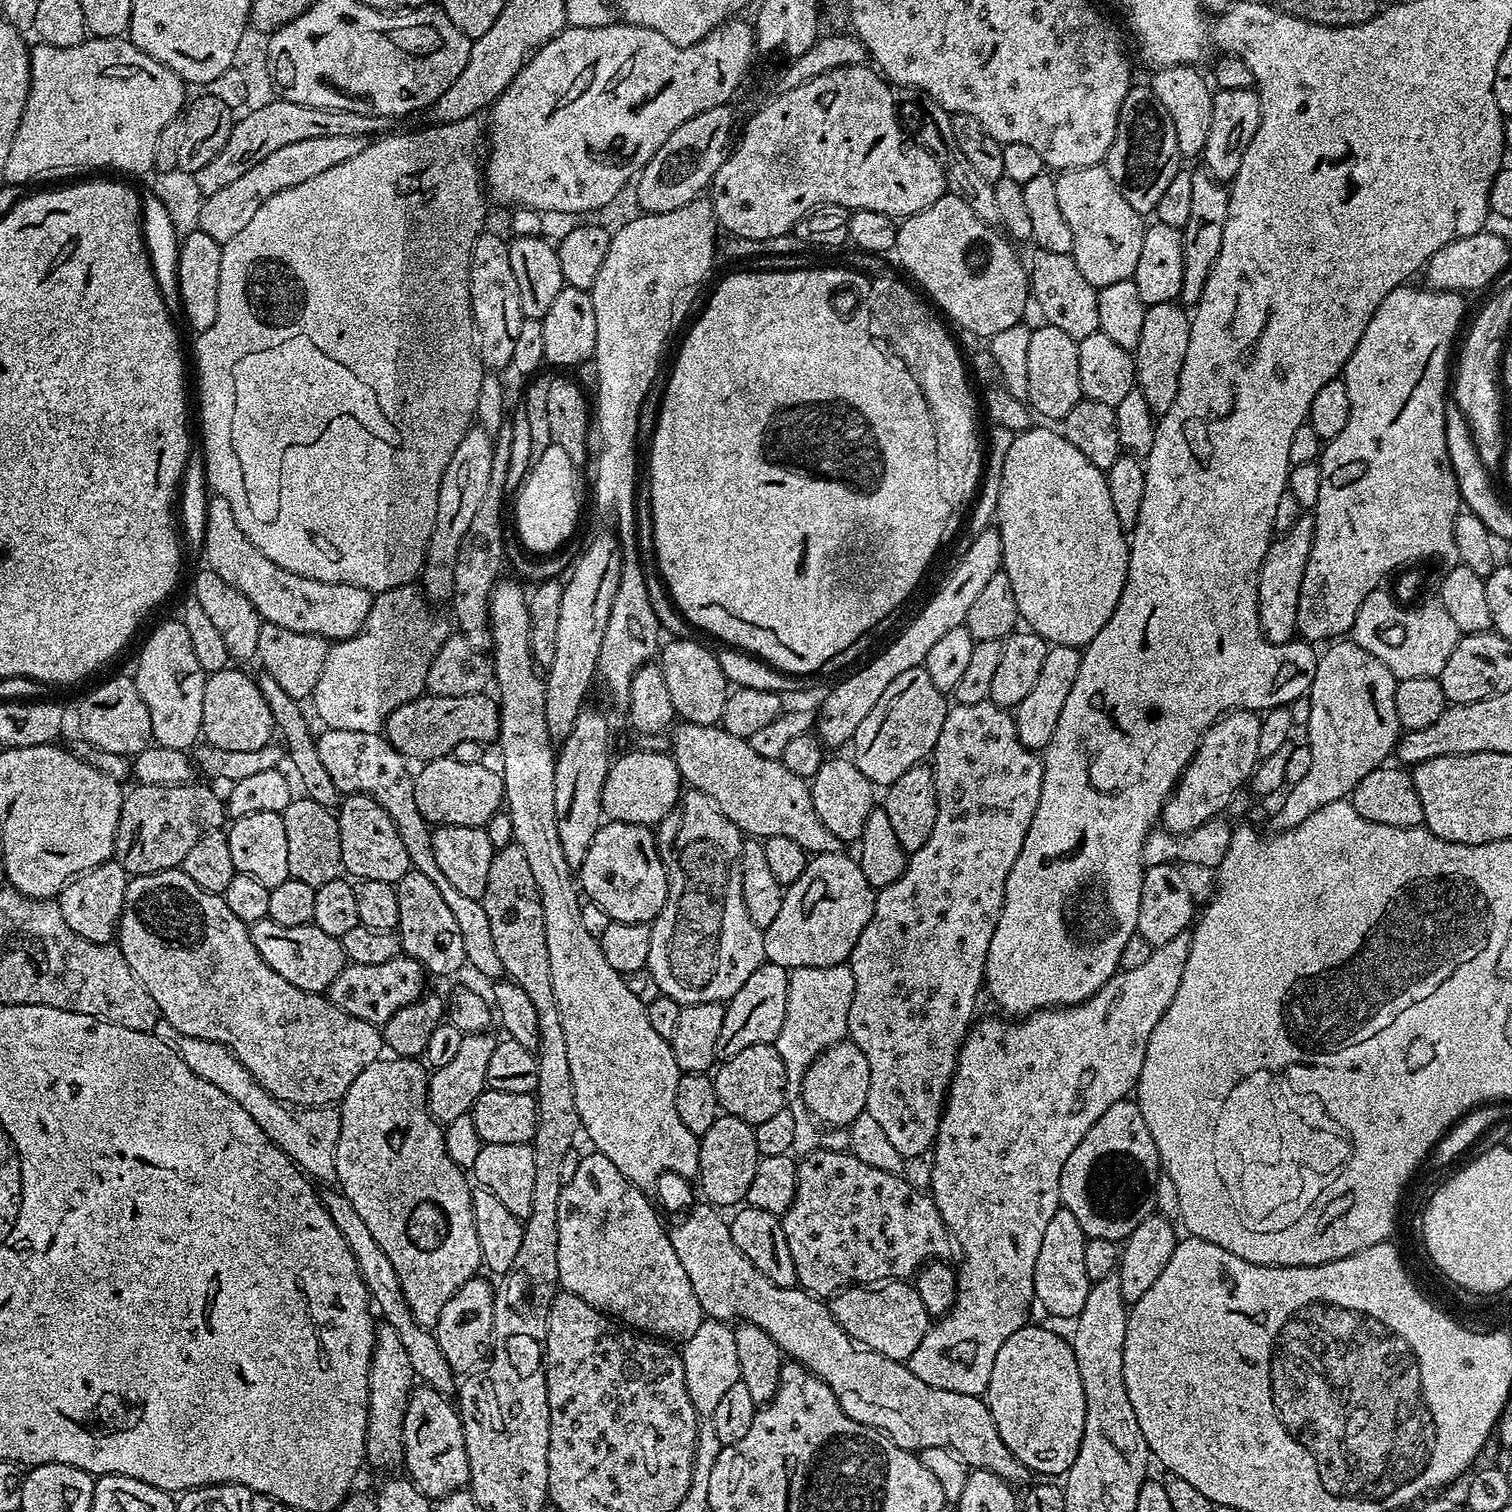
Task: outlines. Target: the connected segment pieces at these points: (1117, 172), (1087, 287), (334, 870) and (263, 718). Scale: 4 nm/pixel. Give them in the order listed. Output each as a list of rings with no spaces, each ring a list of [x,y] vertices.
[[[1133,86],[1129,88],[1118,114],[1118,130],[1114,142],[1108,151],[1106,167],[1114,186],[1141,214],[1155,213],[1158,198],[1166,191],[1166,186],[1174,179],[1174,174],[1181,171],[1182,157],[1178,150],[1178,137],[1174,134],[1174,122],[1166,114],[1166,106],[1158,102],[1151,87]]]
[[[1036,248],[1033,251],[1032,264],[1030,260],[1030,296],[1040,307],[1043,323],[1050,326],[1058,326],[1058,330],[1063,330],[1070,334],[1070,338],[1076,341],[1082,338],[1090,338],[1090,334],[1100,331],[1098,322],[1098,289],[1090,282],[1086,282],[1086,277],[1082,270],[1074,262],[1071,254],[1054,254],[1054,250],[1042,250]]]
[[[294,798],[282,813],[286,822],[286,859],[290,861],[290,877],[317,889],[341,875],[338,822],[333,809],[307,798]]]
[[[235,667],[211,673],[204,681],[202,736],[222,750],[258,750],[273,739],[272,711],[266,706],[266,698],[262,698],[259,683]]]

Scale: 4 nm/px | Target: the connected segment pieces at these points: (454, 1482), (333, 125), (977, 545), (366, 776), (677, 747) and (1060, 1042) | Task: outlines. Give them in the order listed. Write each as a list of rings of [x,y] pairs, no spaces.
[[[416,1386],[406,1406],[404,1423],[404,1462],[407,1479],[412,1485],[435,1502],[446,1494],[461,1491],[468,1484],[470,1466],[466,1458],[466,1438],[460,1414],[445,1393],[427,1386]]]
[[[275,98],[262,109],[245,111],[244,117],[237,119],[230,130],[230,138],[226,138],[226,146],[202,166],[194,175],[198,182],[198,190],[205,197],[223,190],[232,182],[242,178],[246,170],[250,170],[262,158],[274,154],[274,150],[282,146],[290,146],[293,142],[302,142],[306,138],[326,138],[337,134],[354,134],[355,136],[375,137],[384,134],[394,124],[393,117],[371,116],[370,114],[358,114],[354,110],[334,110],[333,108],[315,108],[314,106],[302,106],[298,102],[290,102],[283,98]]]
[[[995,527],[983,528],[971,538],[973,540],[969,542],[968,549],[961,554],[960,561],[953,566],[952,573],[941,582],[940,589],[925,602],[924,609],[905,626],[904,632],[898,633],[869,664],[861,663],[843,677],[845,680],[841,684],[836,684],[829,690],[828,697],[820,708],[820,716],[818,712],[814,720],[815,735],[819,736],[829,749],[836,748],[839,744],[847,745],[851,741],[858,726],[862,726],[866,714],[874,710],[878,698],[886,694],[890,682],[894,682],[898,674],[906,674],[906,670],[921,667],[926,654],[930,654],[931,648],[949,630],[964,627],[966,614],[970,614],[970,605],[986,587],[986,582],[990,582],[990,578],[994,578],[994,574],[1001,571],[1004,562],[1002,538]]]
[[[324,728],[321,733],[321,736],[319,733],[315,737],[318,758],[322,758],[322,766],[326,766],[337,793],[361,792],[363,796],[377,800],[390,814],[394,826],[398,826],[398,834],[402,837],[402,846],[406,846],[412,868],[426,874],[426,878],[430,878],[430,882],[438,886],[438,894],[442,894],[446,906],[450,906],[458,921],[458,930],[462,933],[462,950],[466,950],[467,967],[472,967],[478,975],[485,976],[488,982],[505,979],[502,961],[494,951],[494,937],[490,934],[490,922],[486,918],[483,903],[474,898],[466,898],[462,890],[457,890],[446,879],[446,874],[442,874],[438,861],[434,858],[433,829],[422,818],[418,802],[414,802],[414,772],[413,769],[408,769],[409,761],[388,741],[387,735],[380,732]]]
[[[677,723],[670,732],[670,755],[678,766],[681,781],[689,789],[704,792],[714,798],[714,802],[718,802],[720,812],[726,814],[726,818],[730,818],[730,822],[734,822],[734,826],[738,826],[741,833],[752,838],[794,838],[794,842],[798,842],[798,846],[802,846],[809,854],[835,852],[841,847],[842,841],[822,824],[822,818],[818,818],[818,810],[814,810],[809,781],[798,774],[790,774],[790,770],[786,770],[786,766],[779,760],[767,760],[760,754],[754,754],[747,740],[730,734],[724,727],[714,724],[698,726]]]
[[[1191,931],[1178,934],[1178,938],[1170,938],[1170,942],[1157,944],[1150,954],[1150,962],[1137,966],[1135,970],[1121,970],[1115,972],[1097,992],[1084,1000],[1081,1004],[1070,1004],[1058,1008],[1039,1008],[1020,1019],[1001,1018],[999,1015],[988,1016],[985,1020],[977,1019],[968,1029],[968,1036],[956,1059],[956,1069],[948,1087],[946,1107],[940,1114],[940,1125],[932,1159],[932,1201],[938,1206],[942,1214],[942,1222],[948,1227],[948,1234],[952,1237],[955,1247],[960,1248],[964,1261],[958,1264],[956,1277],[956,1301],[946,1315],[939,1317],[929,1327],[927,1334],[918,1342],[918,1350],[907,1360],[908,1369],[926,1386],[934,1386],[938,1390],[954,1390],[954,1394],[970,1394],[983,1397],[988,1391],[990,1370],[994,1370],[994,1358],[998,1358],[998,1350],[1002,1350],[1002,1342],[1010,1338],[1019,1328],[1025,1327],[1028,1316],[1028,1307],[1033,1307],[1034,1293],[1034,1262],[1038,1262],[1038,1250],[1042,1250],[1042,1237],[1050,1218],[1062,1207],[1060,1202],[1060,1179],[1062,1166],[1066,1166],[1066,1158],[1074,1154],[1074,1146],[1086,1138],[1086,1130],[1114,1106],[1114,1102],[1129,1099],[1133,1095],[1136,1084],[1142,1074],[1142,1062],[1146,1062],[1146,1042],[1150,1042],[1150,1034],[1154,1034],[1154,1026],[1158,1026],[1158,1018],[1166,1014],[1166,1006],[1174,1002],[1174,994],[1178,994],[1178,986],[1182,983],[1182,970],[1186,970],[1188,957],[1188,943],[1192,941]]]

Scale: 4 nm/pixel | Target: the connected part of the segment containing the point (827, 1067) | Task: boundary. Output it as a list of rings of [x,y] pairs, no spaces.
[[[841,1042],[826,1049],[808,1067],[804,1080],[798,1086],[798,1096],[817,1121],[828,1126],[847,1126],[852,1123],[852,1117],[867,1109],[869,1082],[870,1070],[866,1066],[866,1054],[862,1054],[856,1044]]]

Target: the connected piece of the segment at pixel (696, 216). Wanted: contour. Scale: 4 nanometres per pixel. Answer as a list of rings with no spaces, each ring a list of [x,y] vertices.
[[[708,198],[691,200],[686,206],[678,206],[678,210],[636,214],[633,220],[626,221],[617,232],[611,233],[610,250],[606,250],[606,259],[603,260],[598,278],[594,278],[594,286],[590,289],[594,302],[594,322],[598,325],[594,357],[598,366],[598,386],[594,391],[594,407],[590,412],[588,430],[588,451],[594,464],[596,460],[592,492],[596,495],[597,506],[604,512],[612,512],[616,519],[614,532],[624,554],[618,594],[614,594],[614,606],[610,606],[610,622],[606,622],[606,635],[602,638],[598,680],[599,683],[604,683],[609,698],[620,710],[628,707],[634,674],[638,674],[643,664],[655,661],[662,647],[660,619],[654,614],[654,606],[650,606],[644,568],[640,565],[636,551],[636,435],[640,432],[640,411],[643,410],[644,399],[660,372],[660,359],[664,356],[664,347],[667,346],[668,335],[672,332],[672,311],[676,308],[676,299],[683,292],[690,291],[695,284],[702,283],[716,260],[716,232],[718,233],[718,225],[714,206]]]

